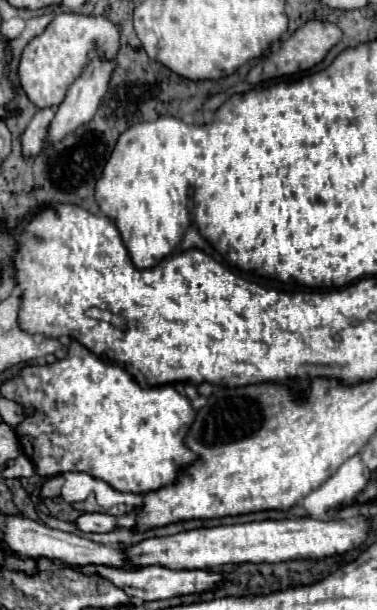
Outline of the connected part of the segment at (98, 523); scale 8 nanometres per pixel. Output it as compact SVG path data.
M82 514L74 524L82 532L110 532L116 528L116 518L110 514Z

